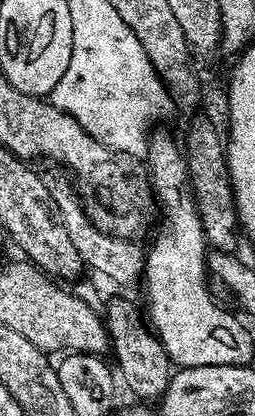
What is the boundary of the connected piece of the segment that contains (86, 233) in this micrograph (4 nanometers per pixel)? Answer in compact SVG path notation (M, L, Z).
M55 171L45 173L44 181L50 197L54 199L55 206L58 207L62 222L65 223L65 231L68 232L69 239L80 253L84 266L93 269L95 272L107 277L121 287L133 287L137 281L142 280L146 272L146 252L143 247L139 247L134 240L113 236L105 233L88 218L84 212L79 194L73 186L70 176L66 172Z

